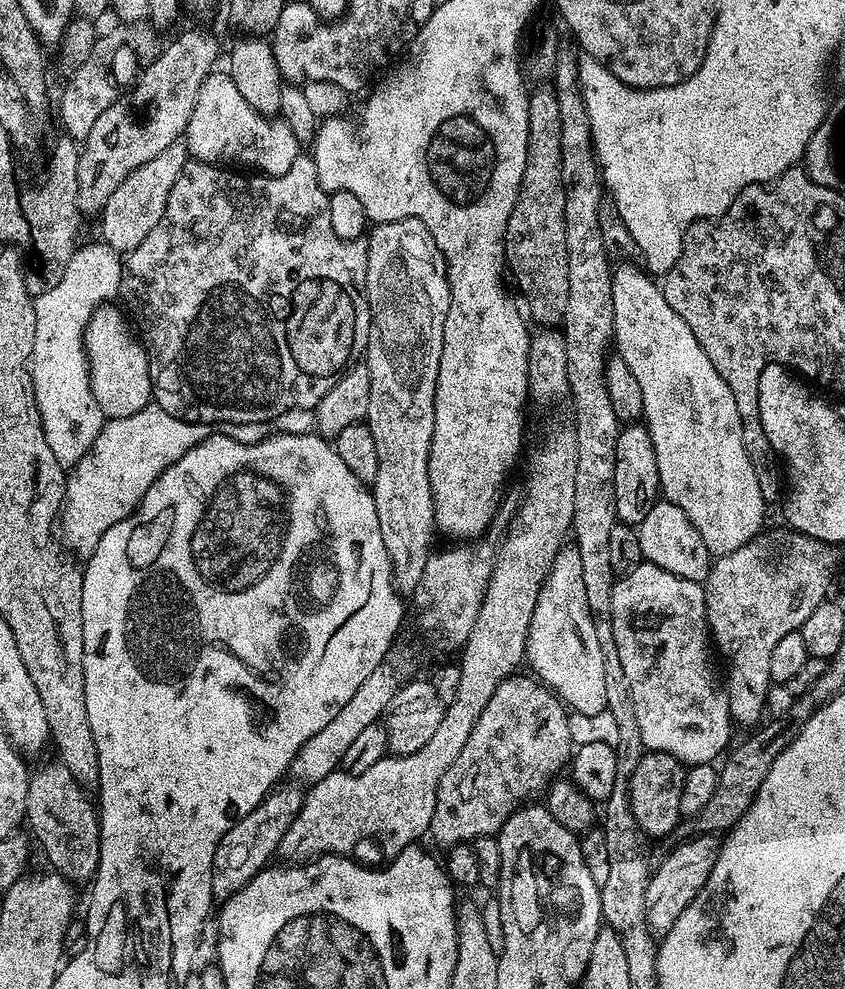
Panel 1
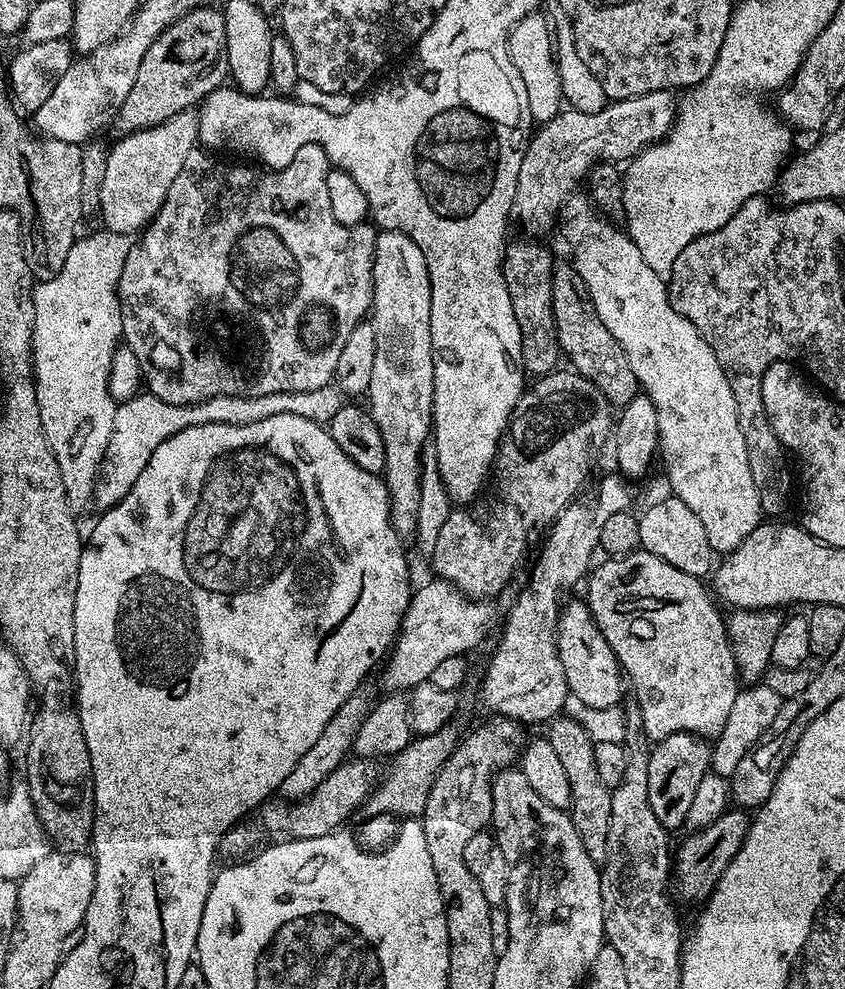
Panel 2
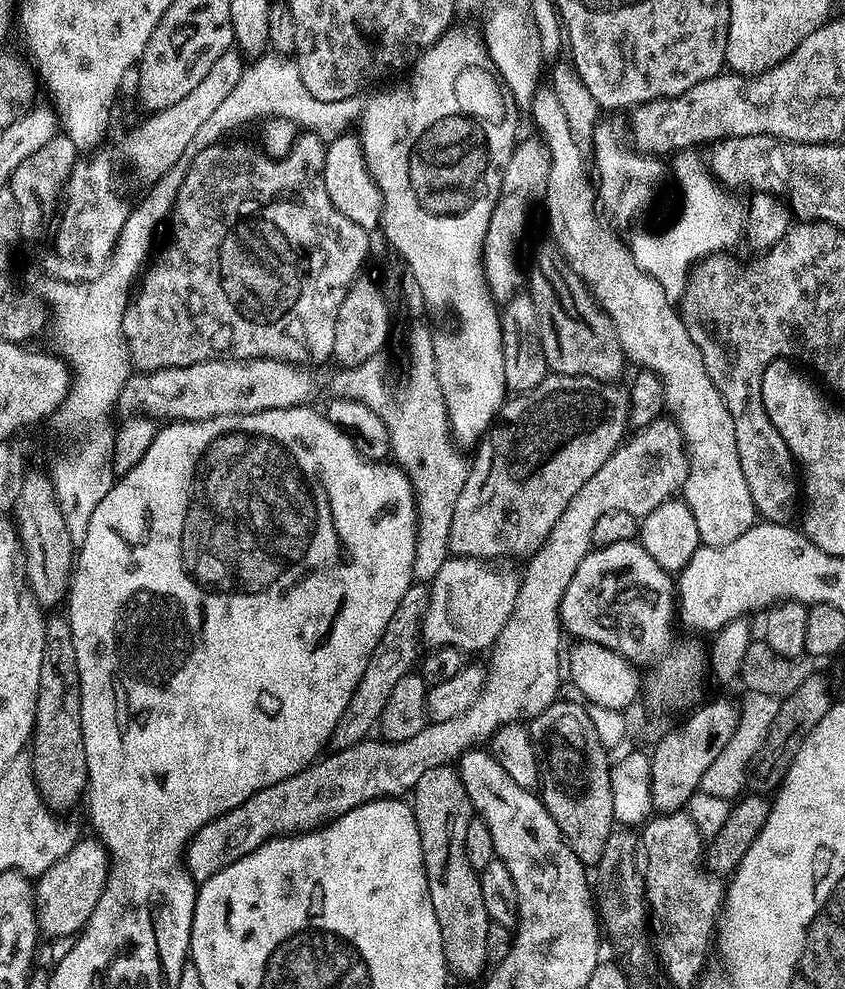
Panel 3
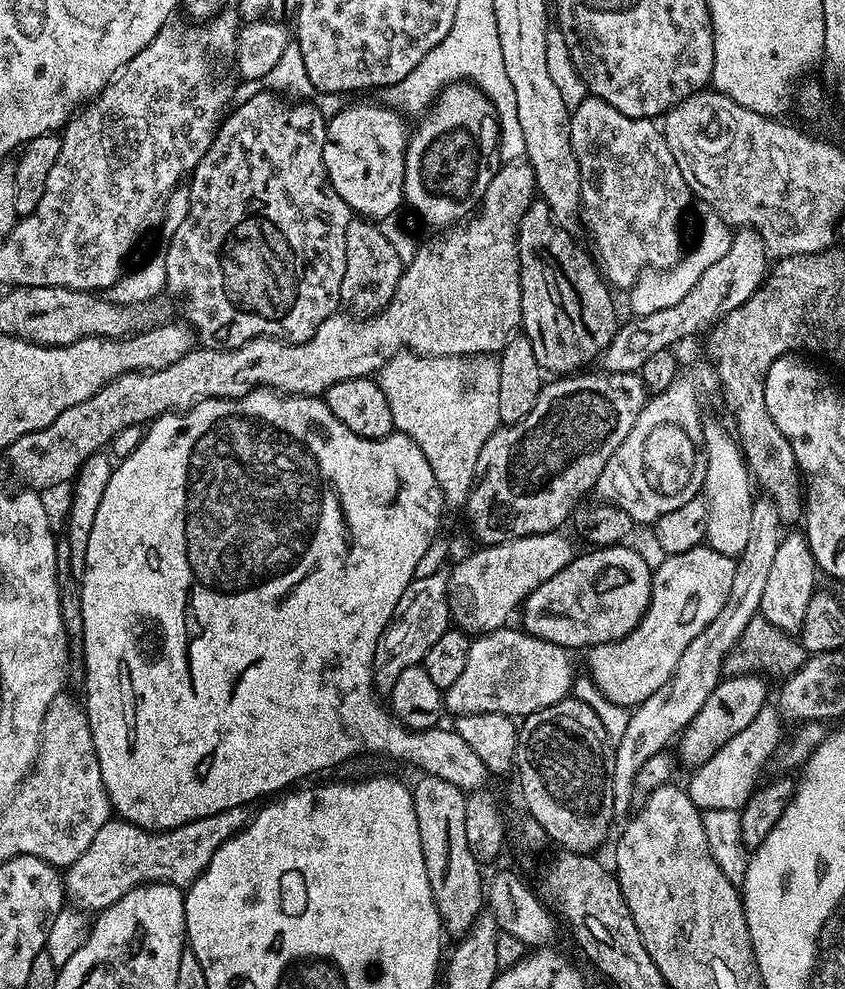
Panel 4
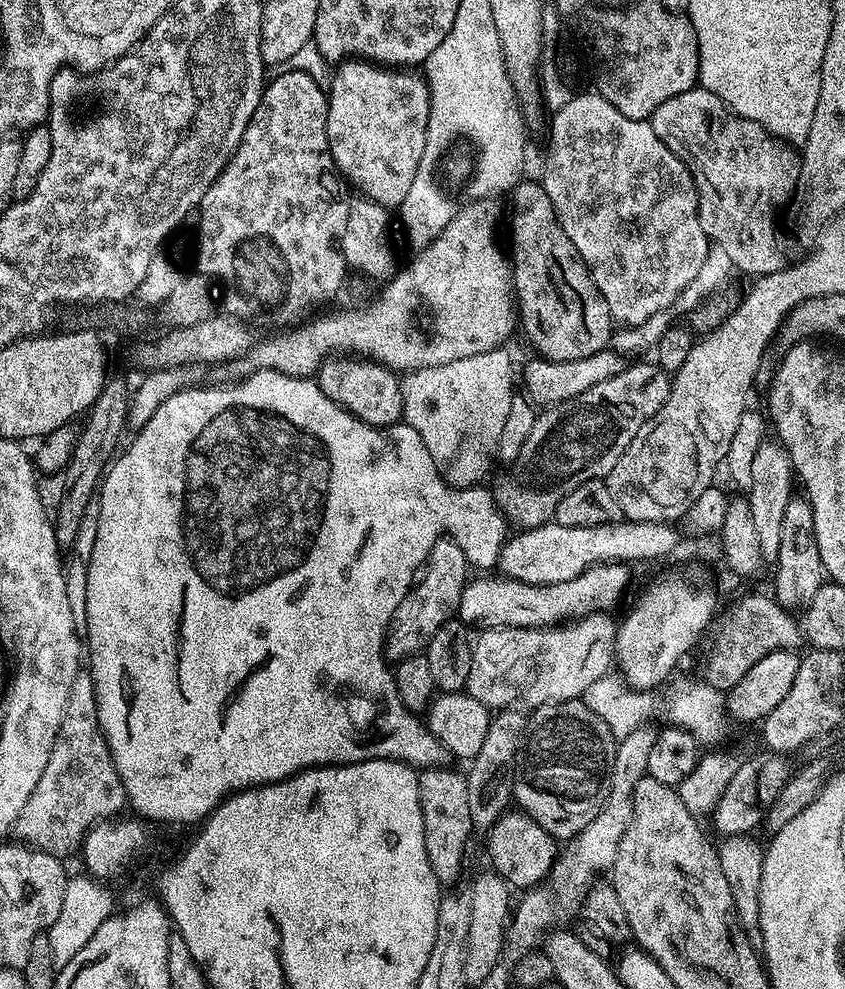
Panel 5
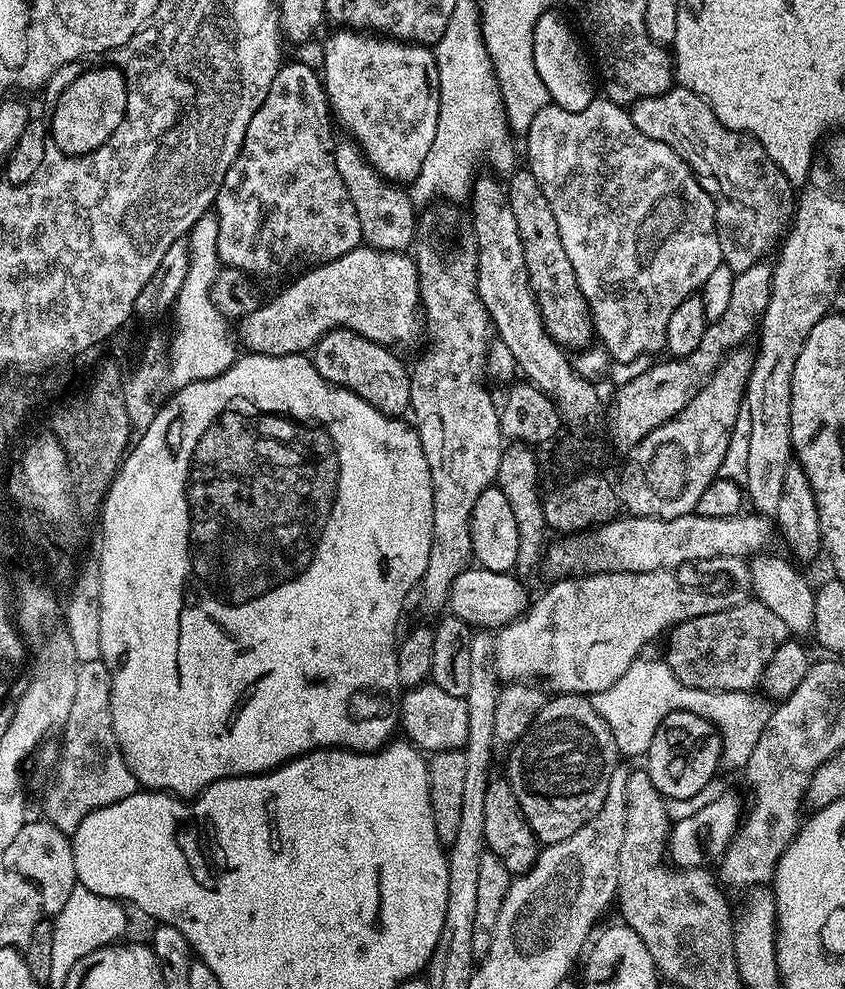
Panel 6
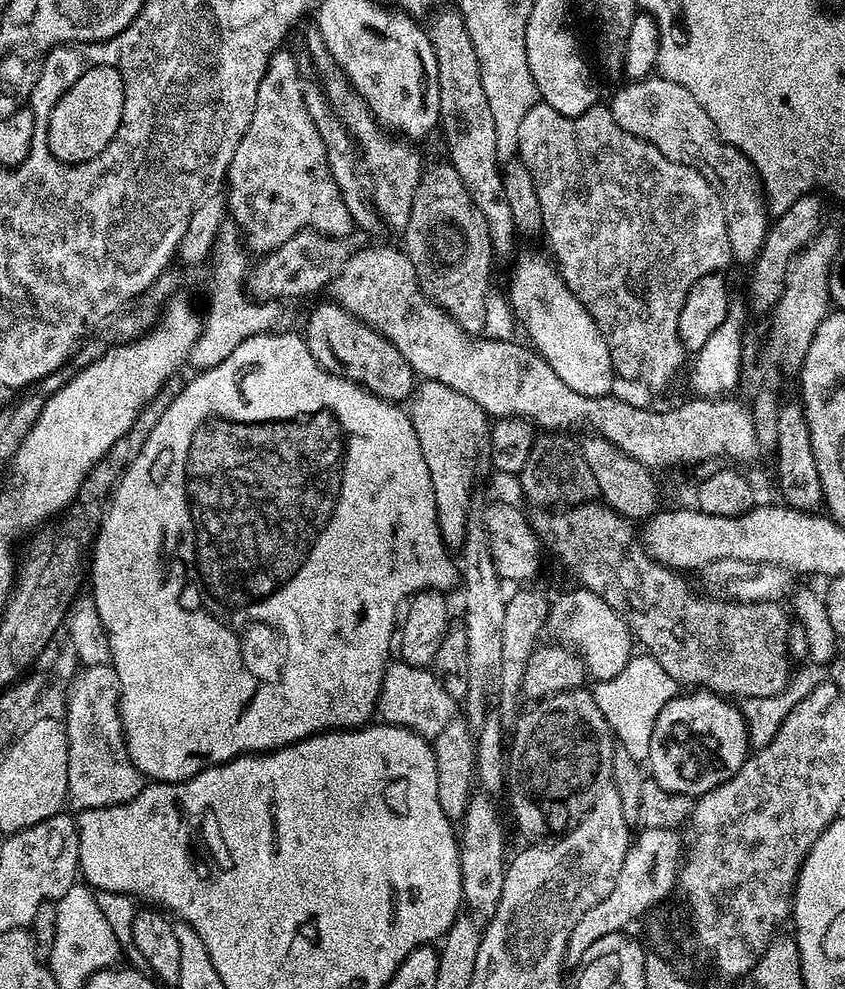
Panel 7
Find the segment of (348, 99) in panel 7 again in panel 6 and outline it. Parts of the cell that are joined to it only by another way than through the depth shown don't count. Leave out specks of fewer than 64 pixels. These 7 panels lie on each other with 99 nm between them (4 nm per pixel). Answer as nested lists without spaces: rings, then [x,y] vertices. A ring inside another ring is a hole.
[[[341,139],[332,153],[334,166],[338,166],[338,175],[342,177],[342,186],[346,186],[346,194],[350,194],[354,210],[358,210],[363,243],[380,252],[404,252],[411,249],[416,238],[418,219],[418,208],[413,204],[411,195],[403,187],[375,172],[360,147],[351,139]]]

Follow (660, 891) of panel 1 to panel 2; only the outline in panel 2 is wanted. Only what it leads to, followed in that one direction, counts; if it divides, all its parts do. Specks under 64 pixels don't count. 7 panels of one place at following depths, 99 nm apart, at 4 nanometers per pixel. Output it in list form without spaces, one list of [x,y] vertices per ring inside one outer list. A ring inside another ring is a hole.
[[[729,810],[721,814],[710,826],[693,831],[674,852],[674,882],[676,878],[676,892],[684,900],[707,900],[714,886],[726,874],[726,866],[738,854],[742,842],[748,833],[750,816],[744,810]]]

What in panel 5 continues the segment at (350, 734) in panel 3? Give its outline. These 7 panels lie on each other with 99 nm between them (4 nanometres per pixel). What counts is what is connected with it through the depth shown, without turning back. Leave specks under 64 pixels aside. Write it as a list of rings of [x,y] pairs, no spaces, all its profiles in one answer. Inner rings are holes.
[[[442,538],[434,542],[424,569],[426,578],[415,581],[406,598],[398,602],[398,610],[394,610],[394,618],[390,622],[384,641],[383,657],[389,662],[399,662],[407,656],[423,653],[430,638],[434,638],[438,626],[442,626],[457,615],[462,590],[470,579],[470,565],[466,562],[460,547],[456,545],[456,541]]]

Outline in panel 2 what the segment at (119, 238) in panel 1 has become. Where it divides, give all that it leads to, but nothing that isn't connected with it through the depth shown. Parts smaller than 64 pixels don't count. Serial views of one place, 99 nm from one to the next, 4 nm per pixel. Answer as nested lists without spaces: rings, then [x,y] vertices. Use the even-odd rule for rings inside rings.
[[[192,110],[179,112],[158,126],[129,132],[119,138],[121,140],[108,152],[104,177],[100,180],[100,216],[107,231],[136,234],[151,224],[174,178],[178,178],[178,170],[182,170],[186,154],[197,147],[198,118]]]

